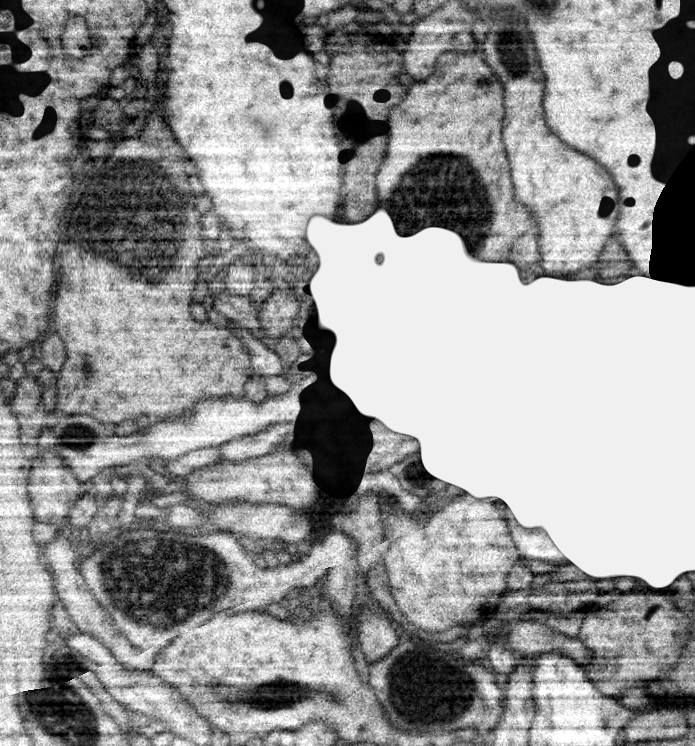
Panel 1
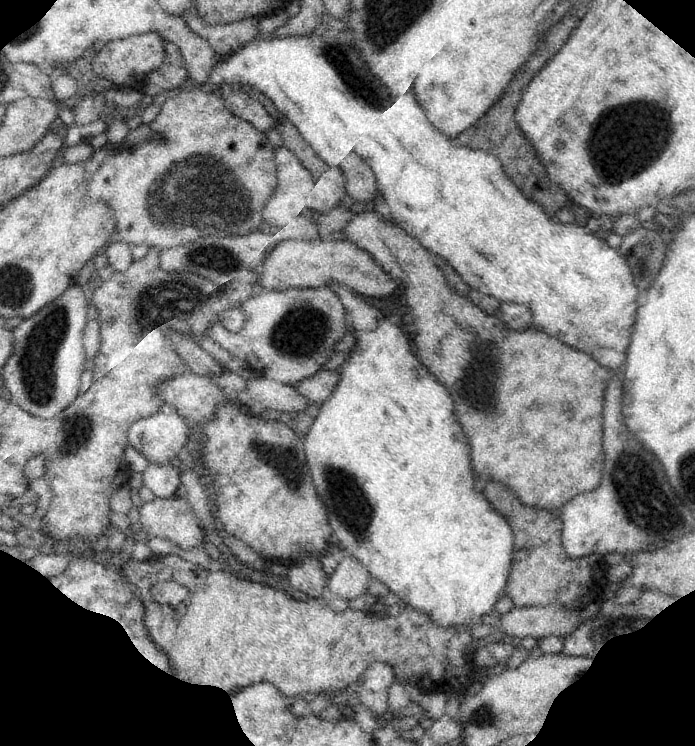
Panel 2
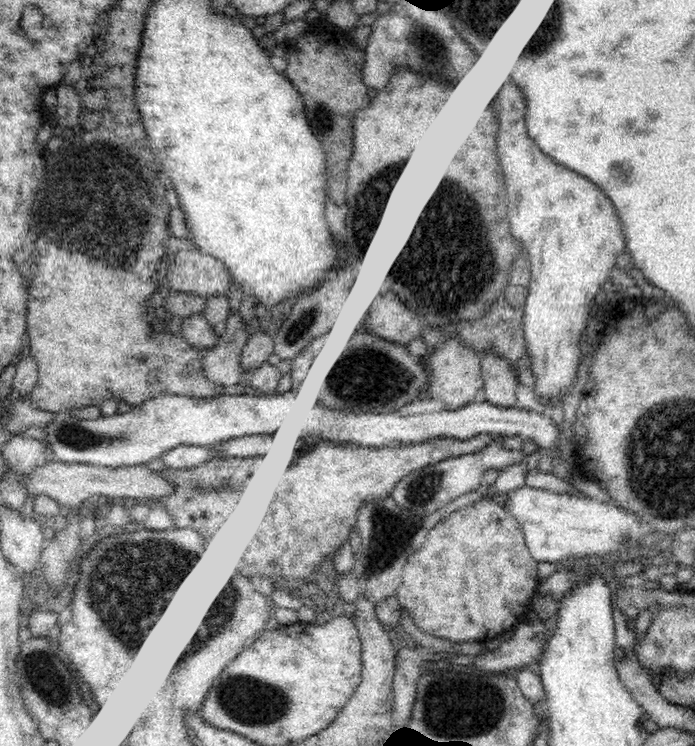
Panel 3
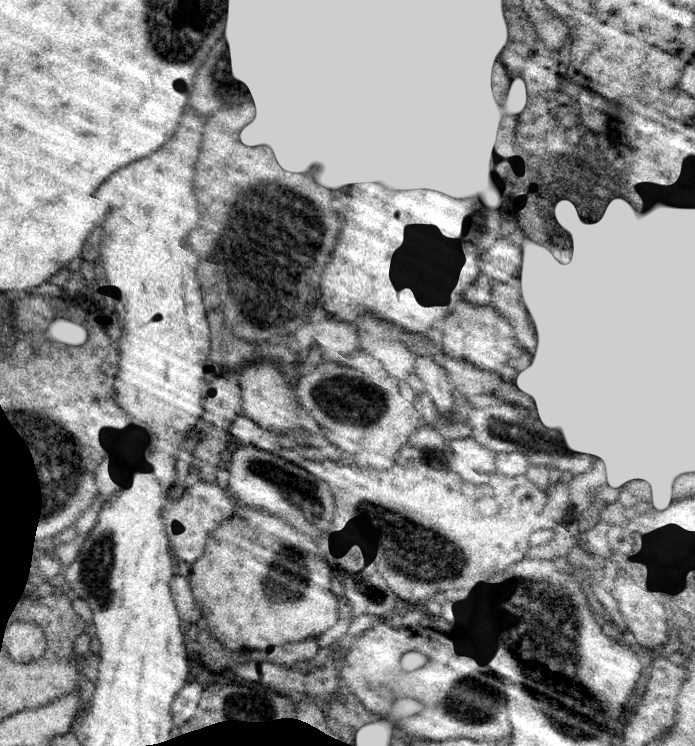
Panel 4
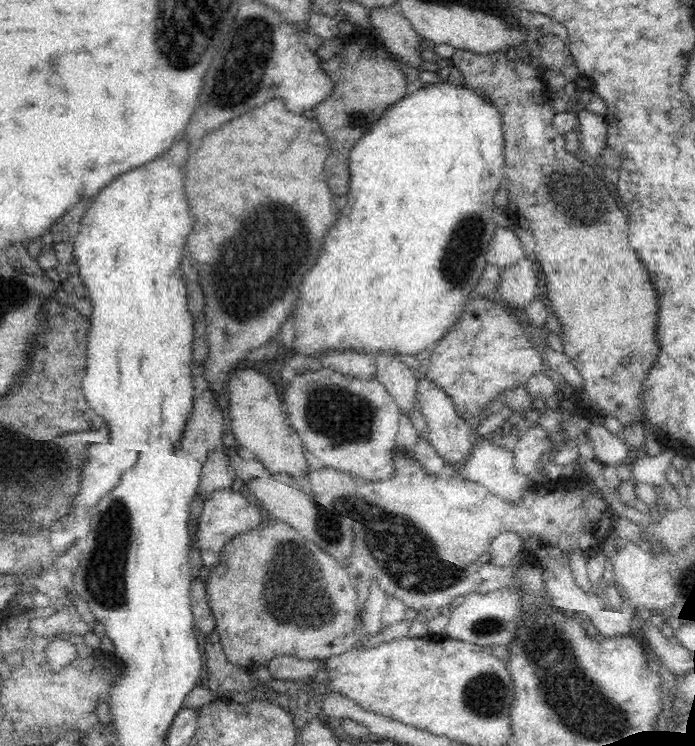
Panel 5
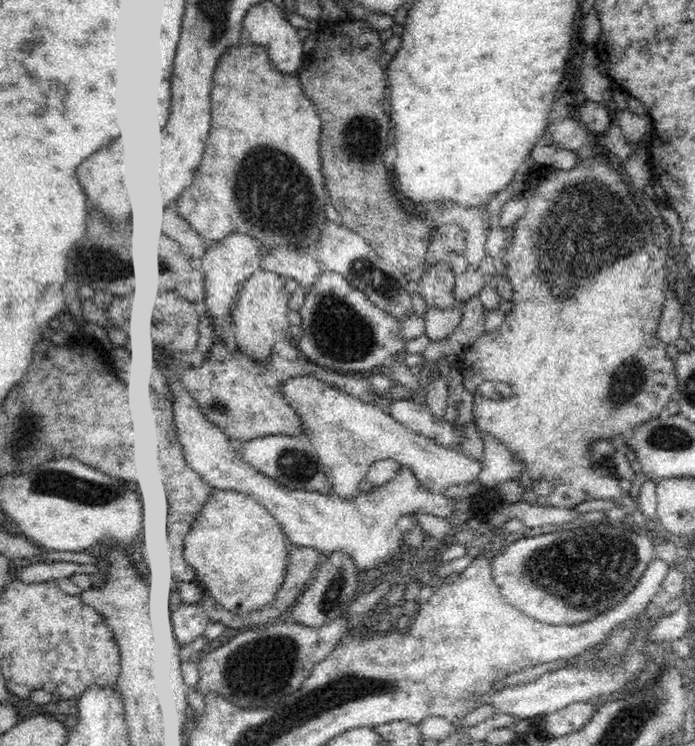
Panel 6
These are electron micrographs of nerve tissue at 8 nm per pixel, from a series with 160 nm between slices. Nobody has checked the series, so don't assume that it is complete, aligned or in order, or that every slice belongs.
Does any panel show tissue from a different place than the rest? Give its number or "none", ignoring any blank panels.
none

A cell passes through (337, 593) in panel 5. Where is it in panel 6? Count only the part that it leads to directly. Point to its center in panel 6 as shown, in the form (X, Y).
(239, 558)

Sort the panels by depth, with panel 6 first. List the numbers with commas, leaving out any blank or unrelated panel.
6, 1, 3, 4, 5, 2

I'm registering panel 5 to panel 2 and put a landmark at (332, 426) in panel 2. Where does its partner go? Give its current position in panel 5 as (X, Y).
(397, 349)

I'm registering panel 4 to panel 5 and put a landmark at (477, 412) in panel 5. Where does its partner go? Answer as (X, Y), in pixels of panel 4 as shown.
(483, 410)

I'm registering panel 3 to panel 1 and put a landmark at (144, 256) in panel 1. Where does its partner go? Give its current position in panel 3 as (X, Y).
(119, 252)

